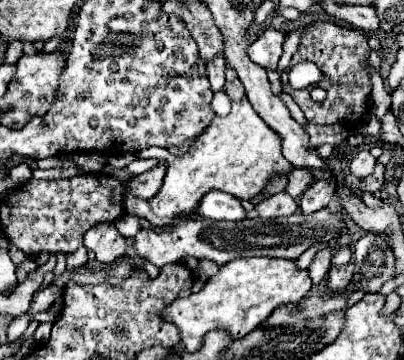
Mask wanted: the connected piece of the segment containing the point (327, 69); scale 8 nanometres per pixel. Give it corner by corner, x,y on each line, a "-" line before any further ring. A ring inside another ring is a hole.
311,22
307,26
305,34
301,36
299,50
297,50
297,54
293,54
289,68
299,64
299,62
317,64
319,70
325,74
325,80
321,80
317,86
327,92
327,100
321,102
321,104
313,102
311,96
309,96
311,86
307,86
303,90
293,90
289,86
289,80
287,80
289,68
283,72
283,92
289,94
299,104
299,108
303,110
305,118
311,124
343,122
351,130
357,130
357,126
361,124
361,120
365,118
365,114
369,110
371,78
369,78
369,74
365,74
365,66
367,66
369,54
371,54
371,48
367,44
367,36
361,30
339,26
335,22

